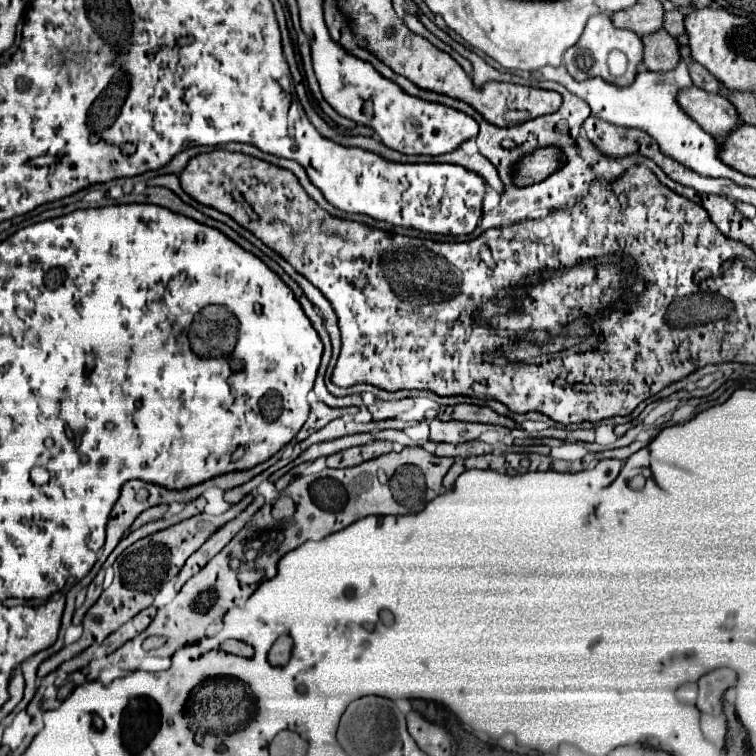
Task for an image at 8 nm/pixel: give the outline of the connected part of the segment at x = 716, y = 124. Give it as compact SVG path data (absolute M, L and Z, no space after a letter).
M698 86L682 88L676 94L676 102L682 110L700 124L704 132L714 136L716 140L724 138L732 128L736 128L742 120L734 112L734 106L722 94L710 94Z

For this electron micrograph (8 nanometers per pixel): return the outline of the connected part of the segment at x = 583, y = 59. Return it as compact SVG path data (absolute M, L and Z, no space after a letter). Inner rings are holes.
M596 14L596 16L592 16L588 20L588 24L586 24L582 36L580 36L580 40L572 48L568 48L566 54L564 54L564 66L568 68L568 72L570 72L570 76L574 80L588 80L588 78L600 76L600 78L604 78L608 82L614 82L618 86L630 86L632 84L632 80L634 80L636 72L638 72L638 64L640 62L642 62L642 40L640 40L640 36L634 34L634 32L626 32L626 30L614 28L608 14ZM610 50L620 50L628 58L626 72L622 76L618 76L618 78L614 78L610 74L608 64L606 64Z

